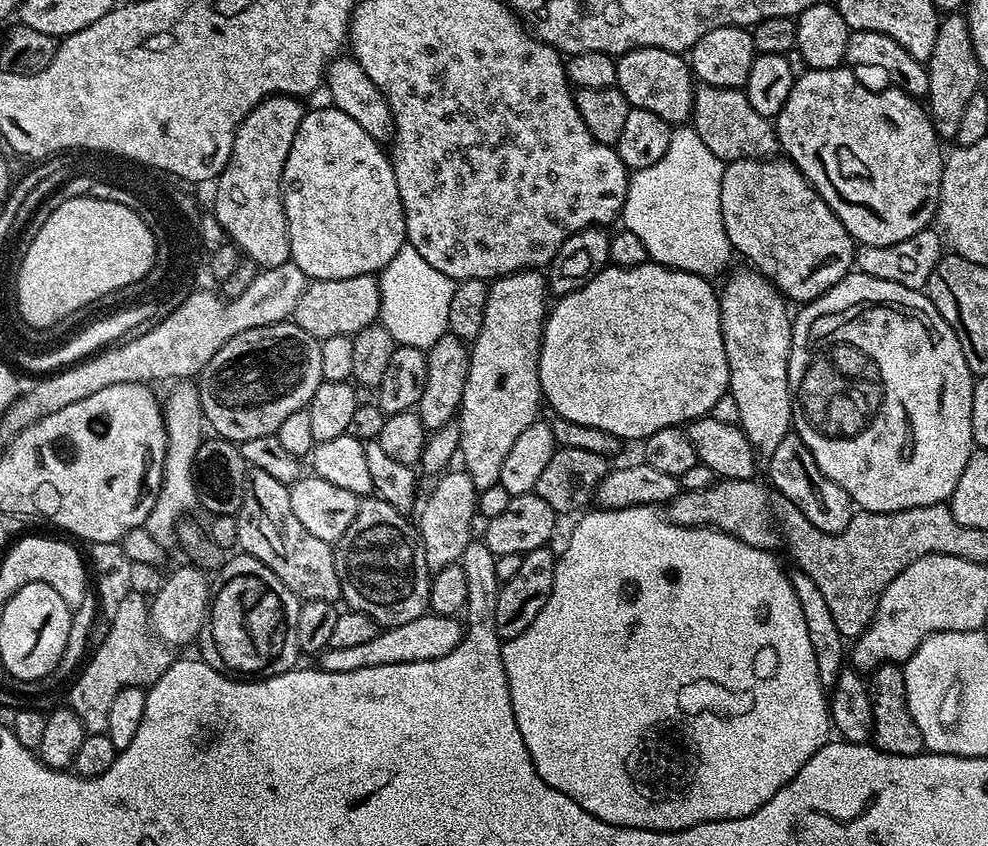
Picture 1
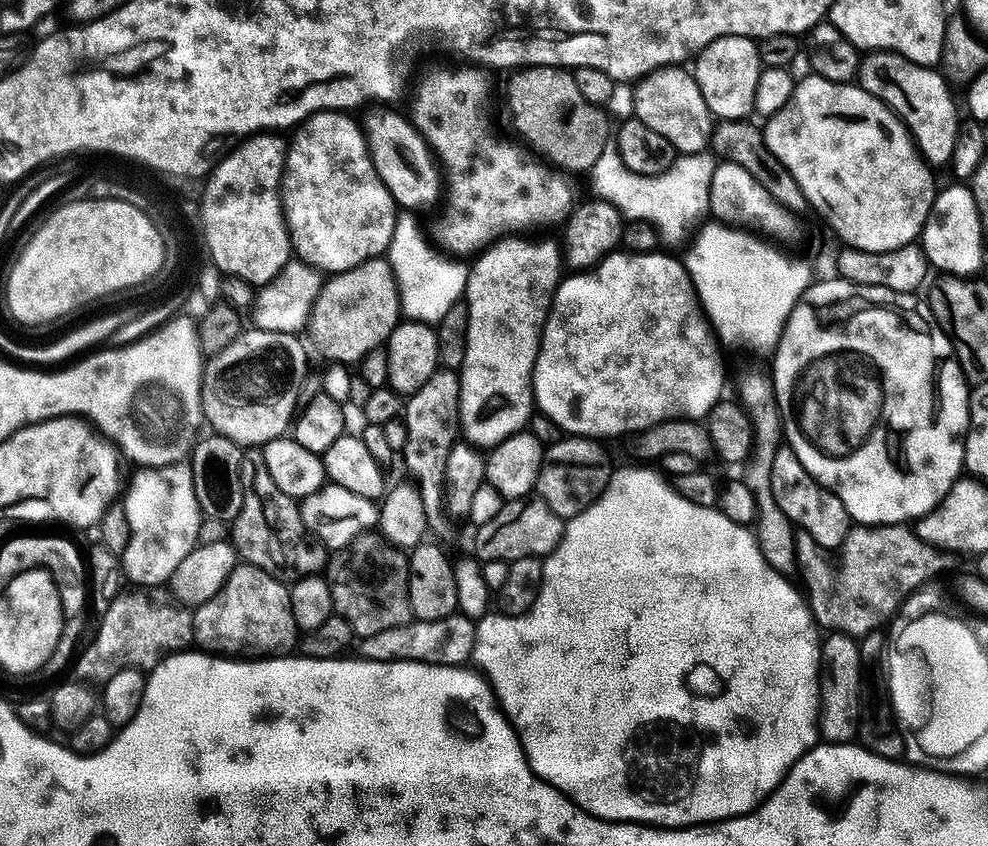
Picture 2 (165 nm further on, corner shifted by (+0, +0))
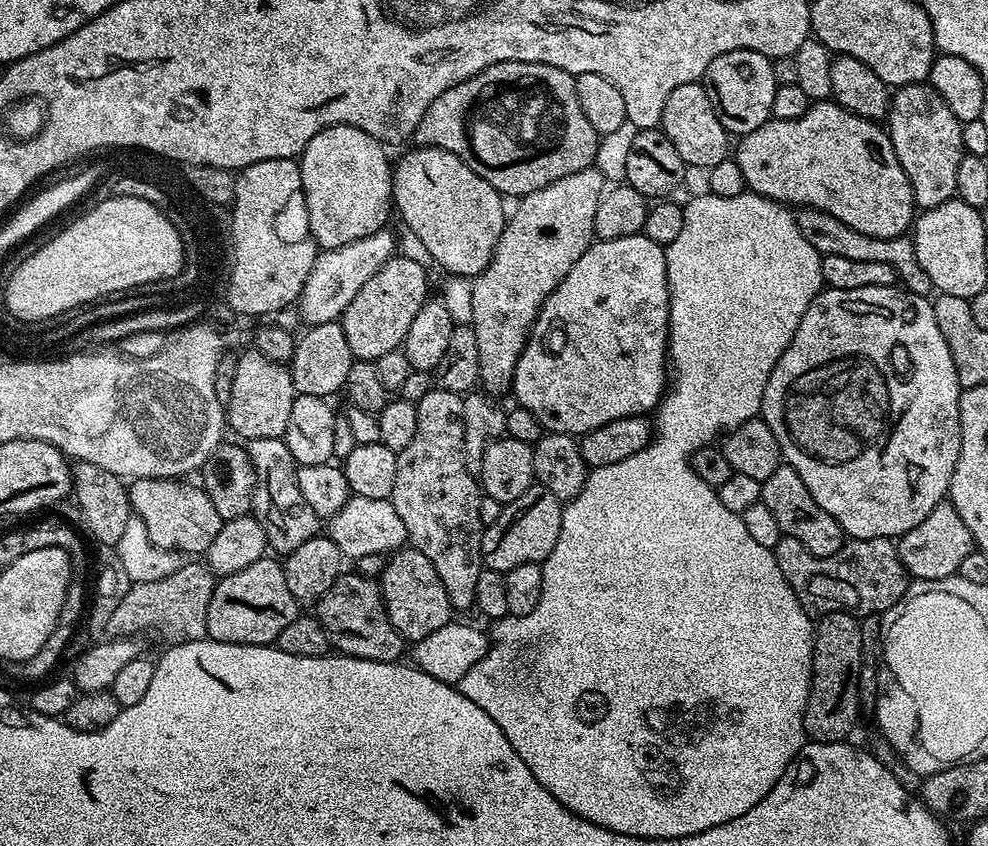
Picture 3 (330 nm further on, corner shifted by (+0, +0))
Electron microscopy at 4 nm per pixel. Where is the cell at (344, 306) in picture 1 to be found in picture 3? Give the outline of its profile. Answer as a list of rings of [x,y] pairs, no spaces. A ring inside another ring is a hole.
[[[396,254],[376,271],[358,294],[354,294],[339,324],[355,359],[375,362],[382,354],[390,354],[390,350],[401,347],[414,314],[429,299],[427,272],[425,265]]]

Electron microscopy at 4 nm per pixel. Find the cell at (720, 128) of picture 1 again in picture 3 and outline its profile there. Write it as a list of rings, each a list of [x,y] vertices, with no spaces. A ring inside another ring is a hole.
[[[800,208],[795,217],[802,238],[806,238],[806,242],[810,242],[810,246],[814,246],[814,250],[818,250],[821,256],[835,254],[841,258],[850,258],[850,262],[886,262],[896,271],[899,283],[907,291],[922,297],[927,297],[933,291],[930,278],[919,265],[911,235],[870,238],[870,234],[858,234],[858,230],[846,226],[846,222],[838,222],[834,214],[820,212],[817,208]]]

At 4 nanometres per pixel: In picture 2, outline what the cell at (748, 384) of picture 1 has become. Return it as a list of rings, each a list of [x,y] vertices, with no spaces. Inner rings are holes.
[[[748,368],[740,376],[739,403],[748,411],[752,423],[752,455],[743,465],[742,479],[750,486],[750,494],[754,494],[756,503],[756,523],[754,531],[756,541],[770,566],[782,575],[791,577],[797,571],[796,566],[796,533],[790,518],[782,514],[778,502],[774,502],[774,492],[770,490],[770,466],[774,466],[774,454],[782,447],[785,425],[780,423],[780,411],[776,405],[776,395],[772,389],[772,378],[767,371],[759,372],[756,368]]]

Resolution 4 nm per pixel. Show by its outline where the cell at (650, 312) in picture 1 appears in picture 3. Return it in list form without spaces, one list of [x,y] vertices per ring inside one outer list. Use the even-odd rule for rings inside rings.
[[[643,234],[614,238],[613,240],[596,240],[574,262],[570,274],[562,278],[559,286],[546,298],[540,308],[536,321],[532,323],[528,334],[528,341],[518,358],[516,373],[512,379],[511,391],[516,392],[519,407],[530,410],[534,418],[544,429],[550,432],[567,432],[569,434],[583,434],[594,430],[598,426],[606,426],[606,422],[614,422],[614,418],[627,416],[642,416],[651,413],[659,405],[666,391],[666,357],[668,355],[668,271],[666,270],[665,249],[654,243]]]

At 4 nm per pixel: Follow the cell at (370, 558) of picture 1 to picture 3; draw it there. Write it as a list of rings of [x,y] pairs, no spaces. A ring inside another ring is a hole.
[[[355,570],[345,571],[336,579],[324,597],[316,601],[314,615],[328,631],[329,645],[337,653],[383,664],[397,663],[403,652],[405,655],[406,641],[398,630],[394,630],[386,614],[379,583],[370,577],[360,576]]]

